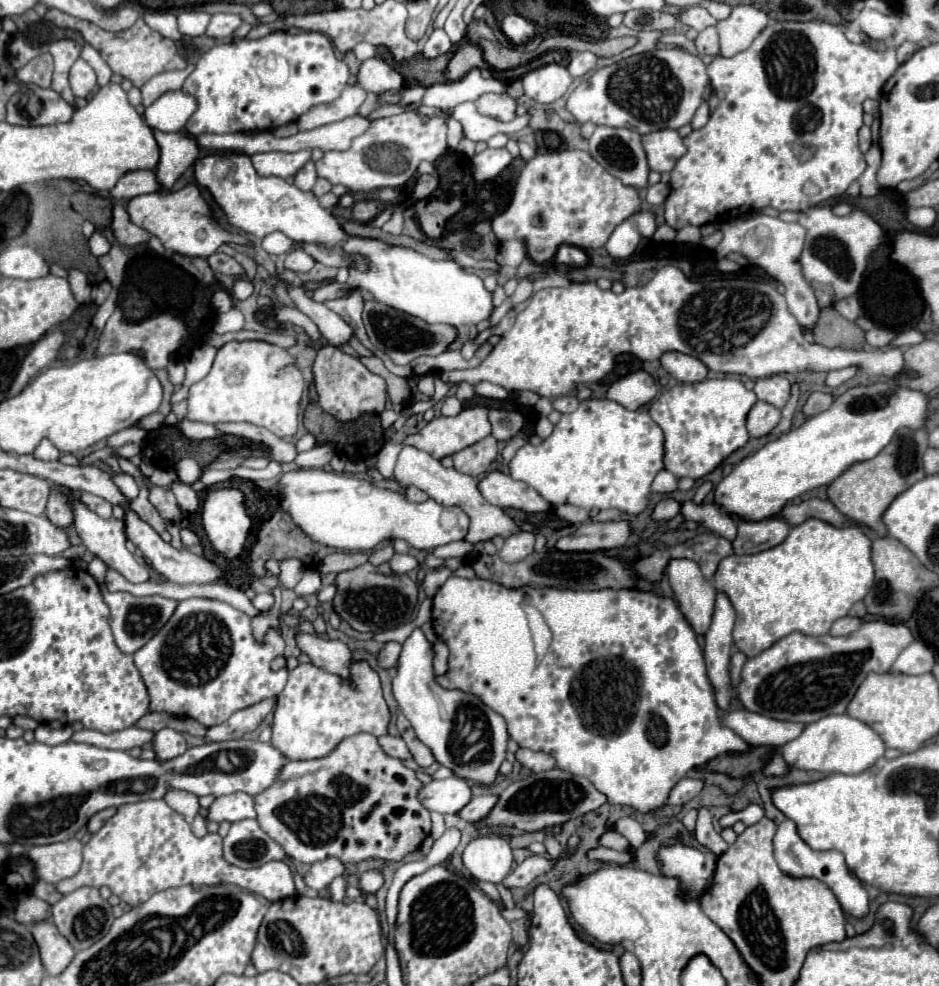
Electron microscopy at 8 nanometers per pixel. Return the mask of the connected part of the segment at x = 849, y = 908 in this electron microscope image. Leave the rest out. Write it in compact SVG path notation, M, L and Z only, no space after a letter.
M785 819L779 827L777 827L777 833L775 833L775 839L773 839L773 845L775 845L775 859L779 863L779 869L791 877L815 877L815 879L821 879L823 883L829 885L829 889L835 893L839 905L853 917L863 917L867 911L869 911L869 895L867 891L863 889L861 881L855 879L849 871L847 871L847 865L845 865L845 859L843 855L837 851L815 851L811 849L797 833L797 827L791 819Z

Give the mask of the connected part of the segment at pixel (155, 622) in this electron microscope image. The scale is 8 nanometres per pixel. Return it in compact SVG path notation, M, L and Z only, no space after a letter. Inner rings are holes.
M103 587L103 599L111 609L109 625L113 631L113 639L117 647L127 655L133 655L137 649L141 649L167 623L167 619L173 615L173 609L177 607L177 601L165 599L161 595L133 597L129 593L109 593L105 587Z

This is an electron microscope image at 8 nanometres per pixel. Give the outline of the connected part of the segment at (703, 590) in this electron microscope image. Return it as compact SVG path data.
M673 559L667 567L667 575L679 609L691 623L693 631L705 635L715 611L713 585L703 577L697 563L689 559Z

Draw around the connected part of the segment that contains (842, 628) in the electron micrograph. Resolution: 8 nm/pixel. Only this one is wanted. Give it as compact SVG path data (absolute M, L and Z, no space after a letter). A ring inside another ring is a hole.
M841 617L839 621L835 621L833 623L833 627L831 627L831 635L849 635L849 633L853 633L853 631L857 631L859 627L861 627L861 619L859 617Z

